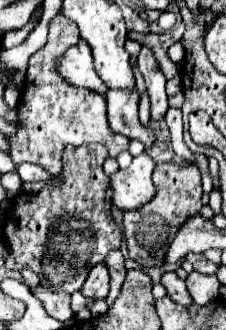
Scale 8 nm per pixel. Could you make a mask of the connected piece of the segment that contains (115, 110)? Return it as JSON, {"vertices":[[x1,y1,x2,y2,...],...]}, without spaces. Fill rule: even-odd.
{"vertices":[[108,90,106,102,108,102,108,124,114,132,124,134,128,138,138,138,144,142,144,146,150,146,154,142,154,132,150,132,138,120,138,94,136,92]]}

